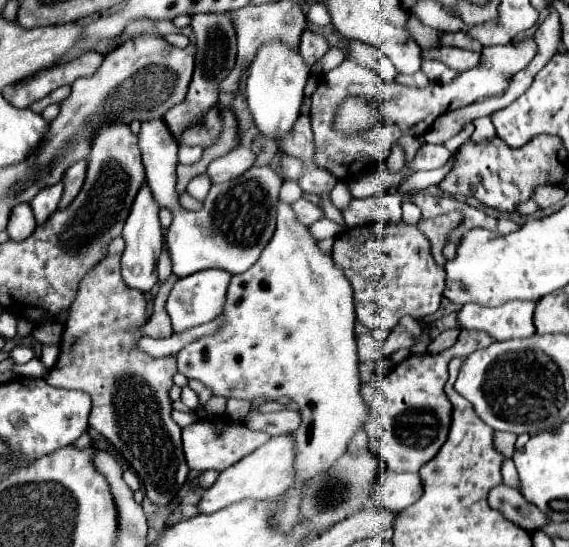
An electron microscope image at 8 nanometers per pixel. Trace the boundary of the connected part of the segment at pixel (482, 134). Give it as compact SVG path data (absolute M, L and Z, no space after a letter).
M481 116L481 118L475 118L473 120L473 126L475 126L475 132L471 136L473 142L481 142L481 140L489 140L491 136L495 136L495 128L489 120L489 116Z

